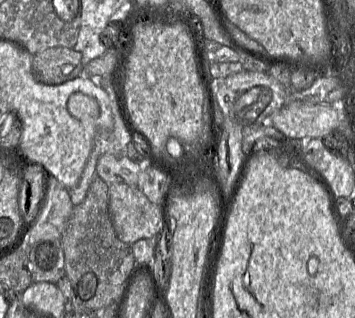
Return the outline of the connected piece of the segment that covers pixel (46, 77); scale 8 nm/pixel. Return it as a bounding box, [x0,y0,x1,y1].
[33,47,84,85]

